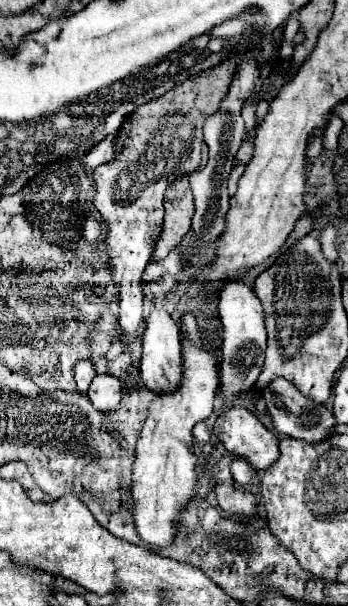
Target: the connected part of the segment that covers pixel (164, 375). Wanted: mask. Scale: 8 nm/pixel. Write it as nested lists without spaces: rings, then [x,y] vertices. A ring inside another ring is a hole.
[[[162,308],[152,310],[142,336],[142,346],[144,346],[140,360],[142,382],[156,394],[174,392],[174,388],[180,384],[182,378],[182,338],[178,324],[172,320],[172,316],[166,310]]]

